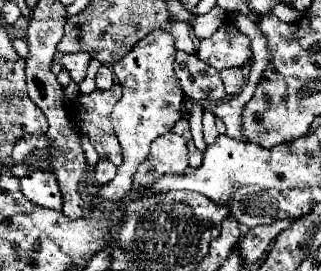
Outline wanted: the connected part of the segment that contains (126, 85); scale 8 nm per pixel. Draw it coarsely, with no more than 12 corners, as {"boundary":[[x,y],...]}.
{"boundary":[[154,30],[114,74],[124,150],[94,206],[128,194],[150,144],[180,120],[172,34]]}

